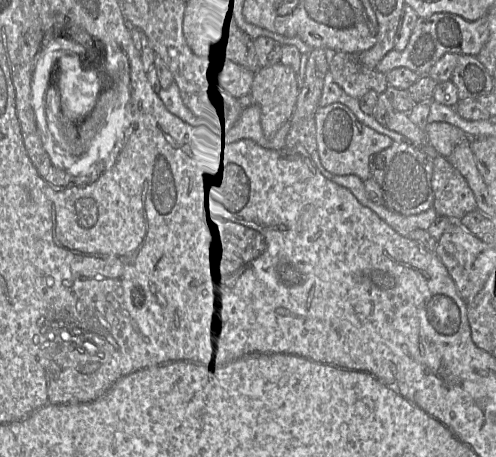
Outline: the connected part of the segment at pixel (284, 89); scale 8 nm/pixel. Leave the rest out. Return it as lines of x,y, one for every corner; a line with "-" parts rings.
282,63
262,67
255,73
250,94
261,109
263,133
272,139
291,120
299,94
298,77

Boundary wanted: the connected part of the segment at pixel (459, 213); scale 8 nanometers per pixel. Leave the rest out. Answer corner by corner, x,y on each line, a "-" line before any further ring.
445,157
433,158
431,188
434,194
433,207
437,215
451,221
459,221
476,209
476,202
464,177

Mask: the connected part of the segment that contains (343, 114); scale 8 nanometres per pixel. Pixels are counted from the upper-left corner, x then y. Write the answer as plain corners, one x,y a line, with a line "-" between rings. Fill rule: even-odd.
342,103
317,108
313,115
316,126
317,153
323,168
335,175
356,175
362,181
371,177
370,158
387,149
393,142
366,126

